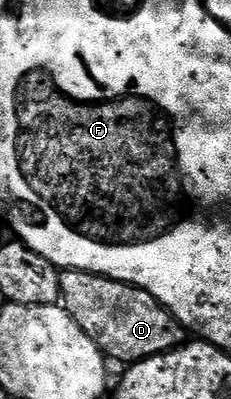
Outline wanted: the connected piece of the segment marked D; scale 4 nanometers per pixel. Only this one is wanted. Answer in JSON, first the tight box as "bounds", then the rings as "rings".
{"bounds":[60,269,186,359],"rings":[[[68,269],[60,276],[60,293],[64,310],[76,318],[80,328],[95,339],[101,348],[109,352],[112,350],[120,359],[148,359],[152,355],[183,347],[186,342],[185,324],[141,287],[89,271]]]}

